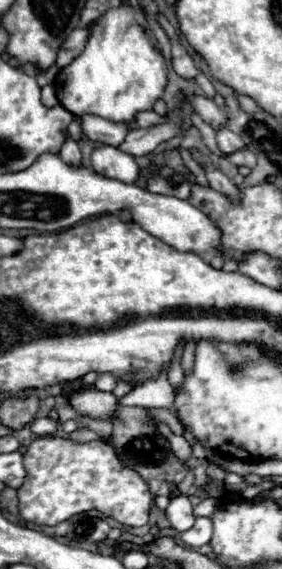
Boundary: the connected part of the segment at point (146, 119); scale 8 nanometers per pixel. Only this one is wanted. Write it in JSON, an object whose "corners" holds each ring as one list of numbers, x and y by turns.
{"corners":[[145,110,145,112,139,112,135,116,135,126,137,128,149,128,149,126,155,126,157,122,161,122,161,116,155,114,153,110]]}

